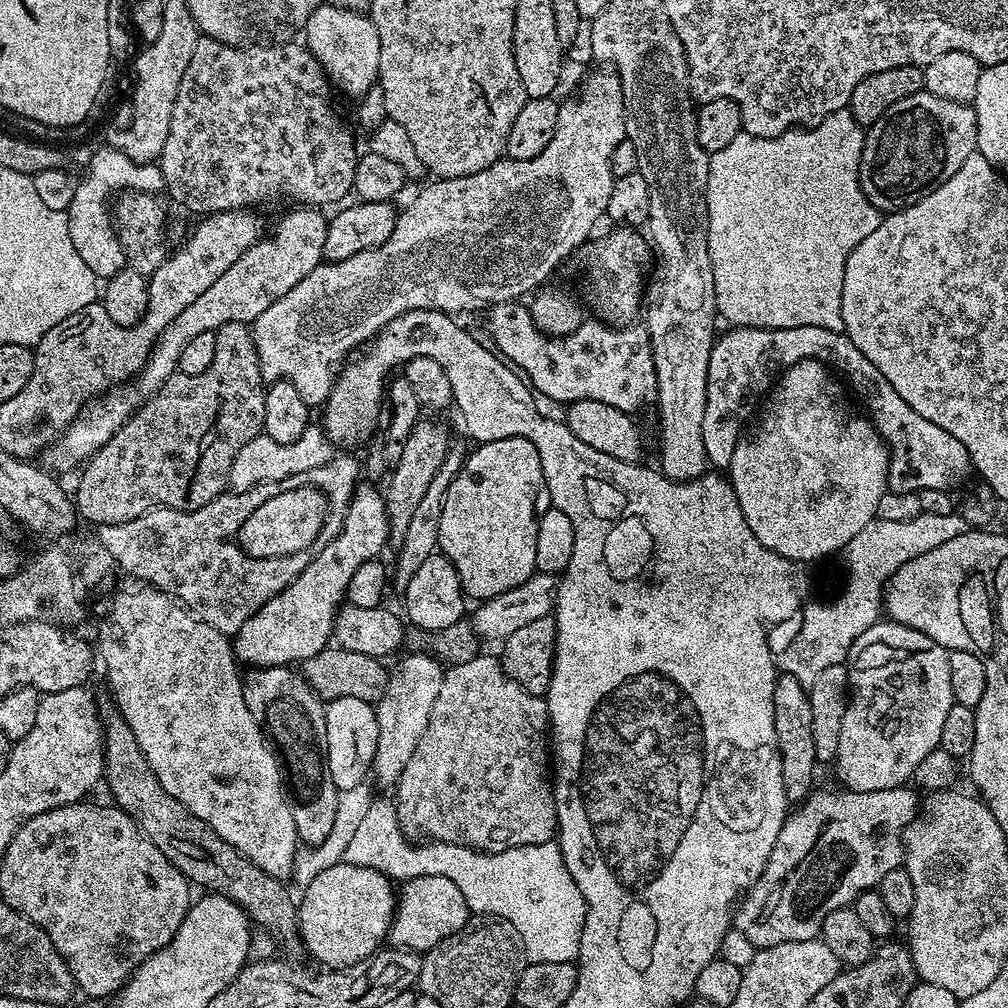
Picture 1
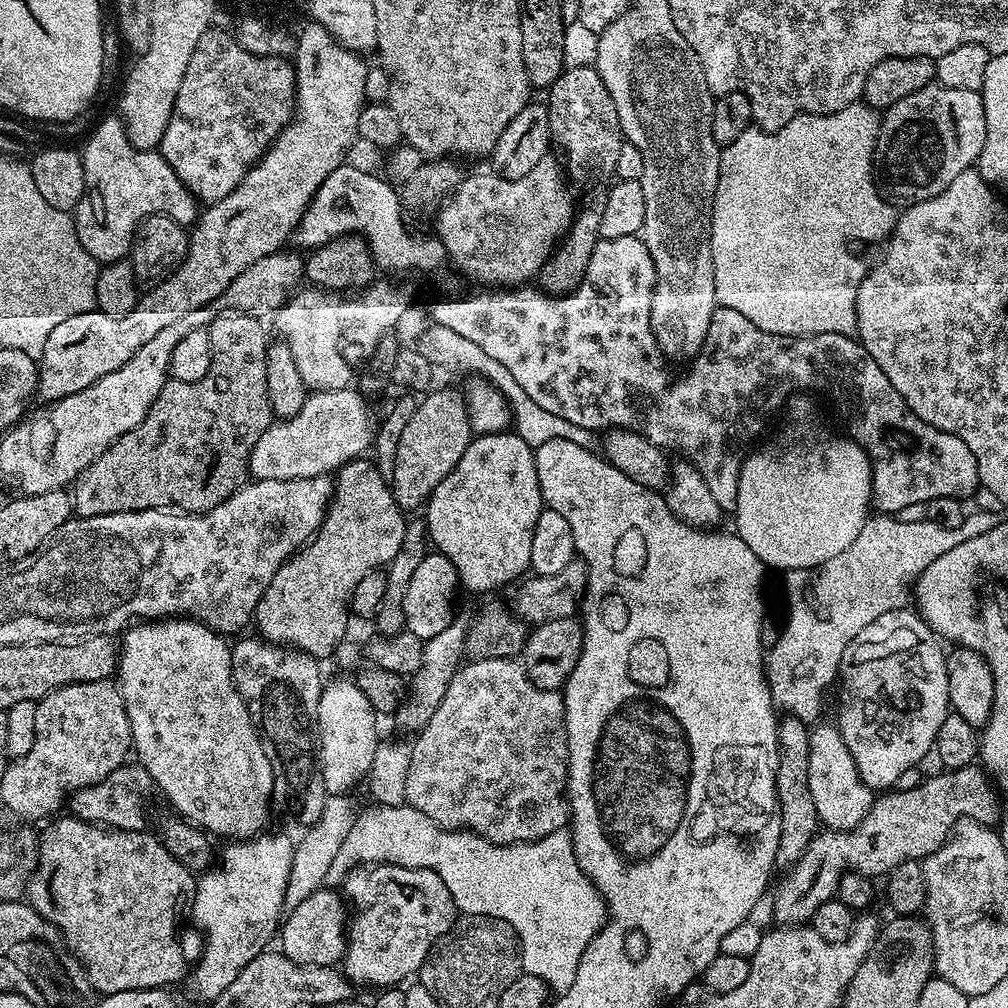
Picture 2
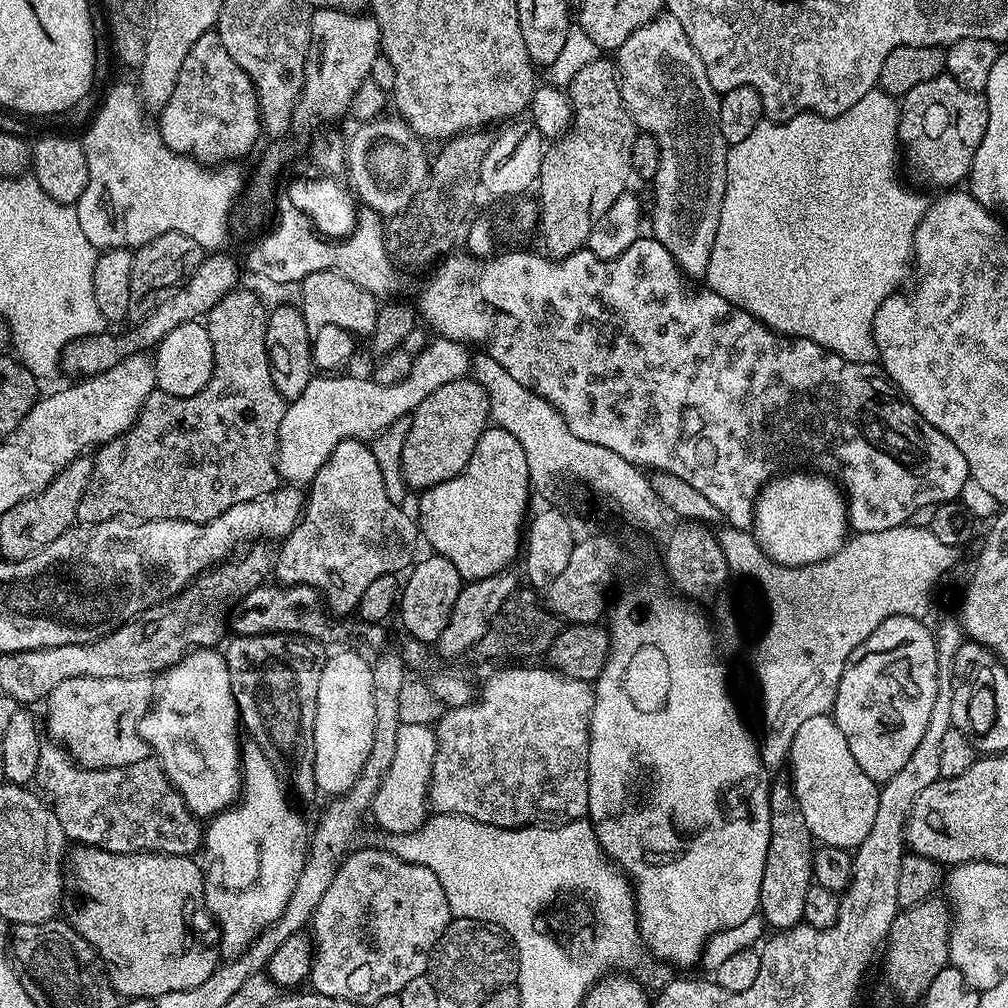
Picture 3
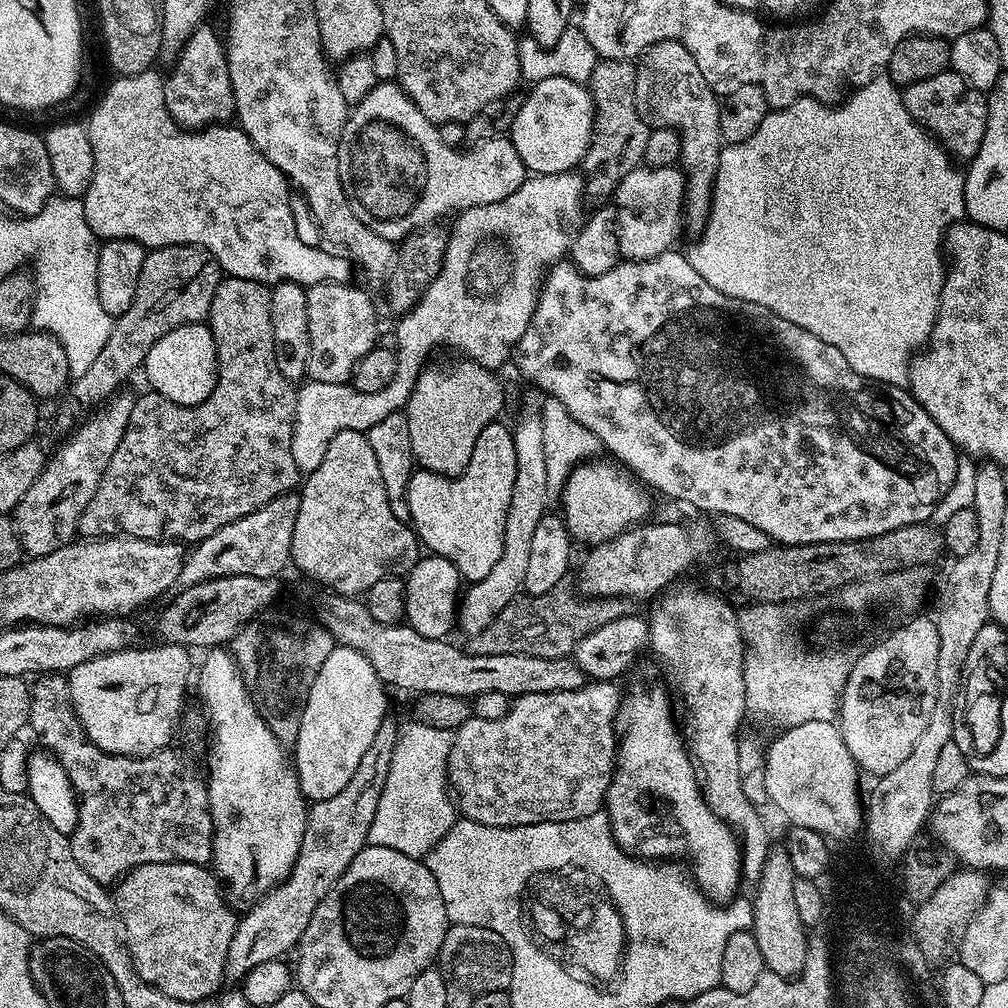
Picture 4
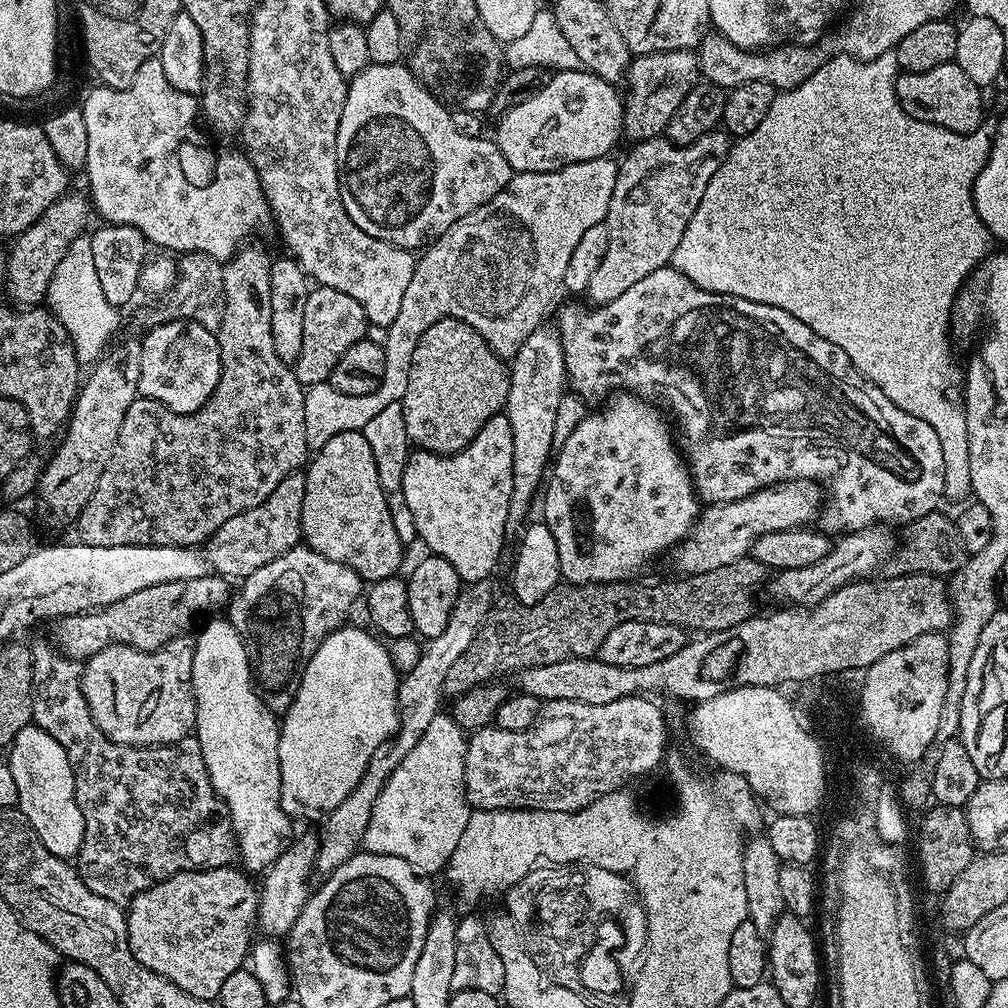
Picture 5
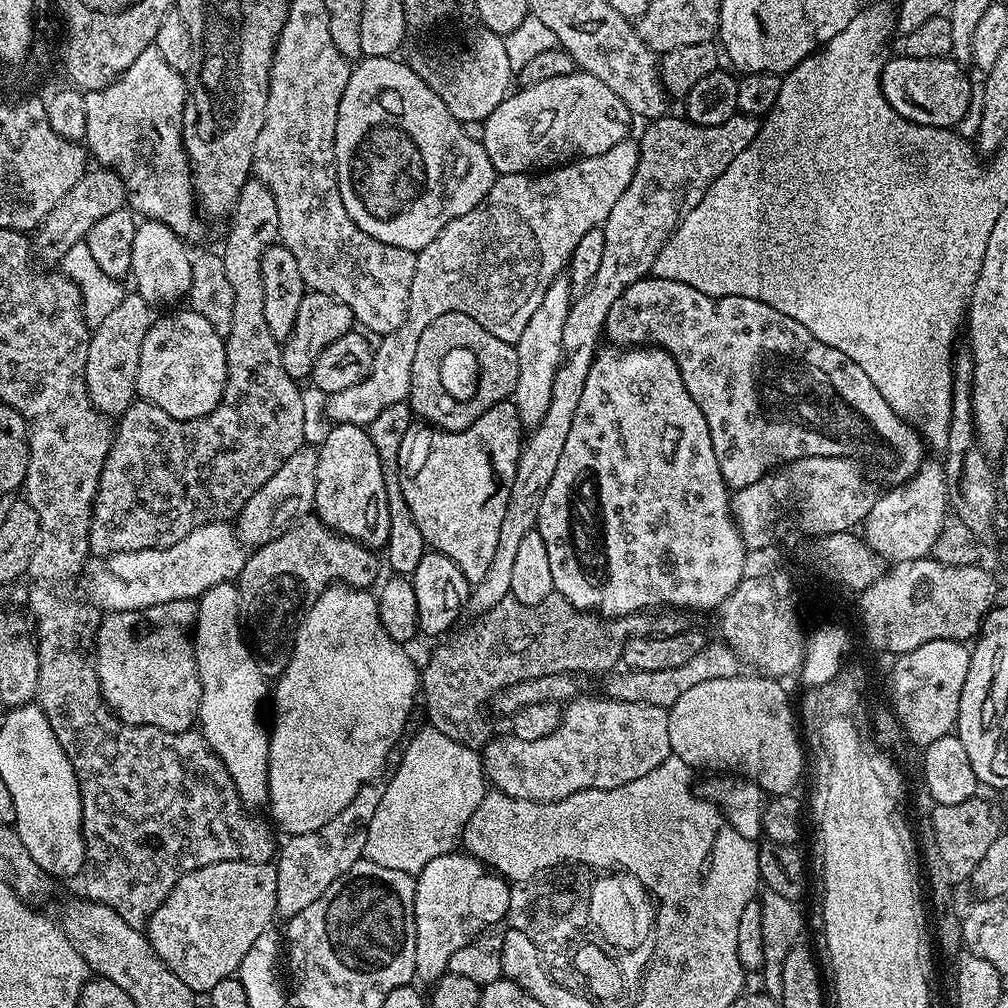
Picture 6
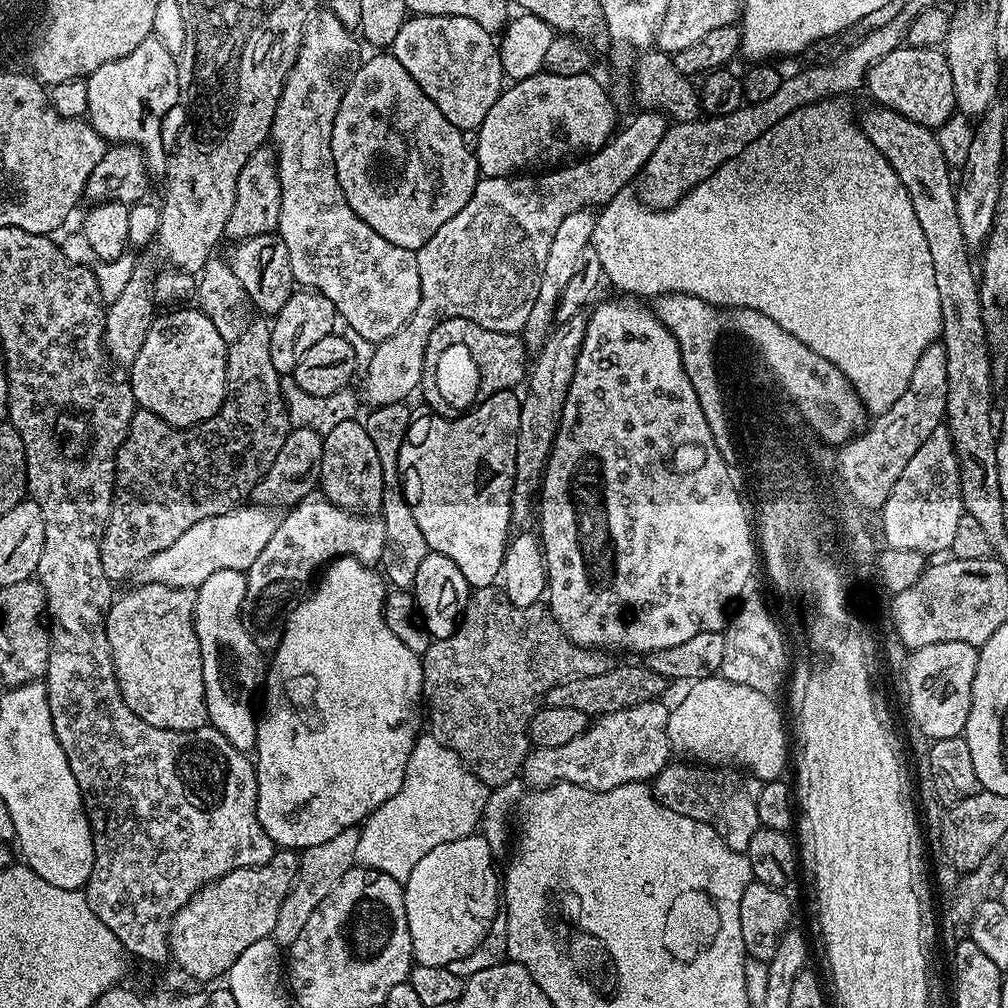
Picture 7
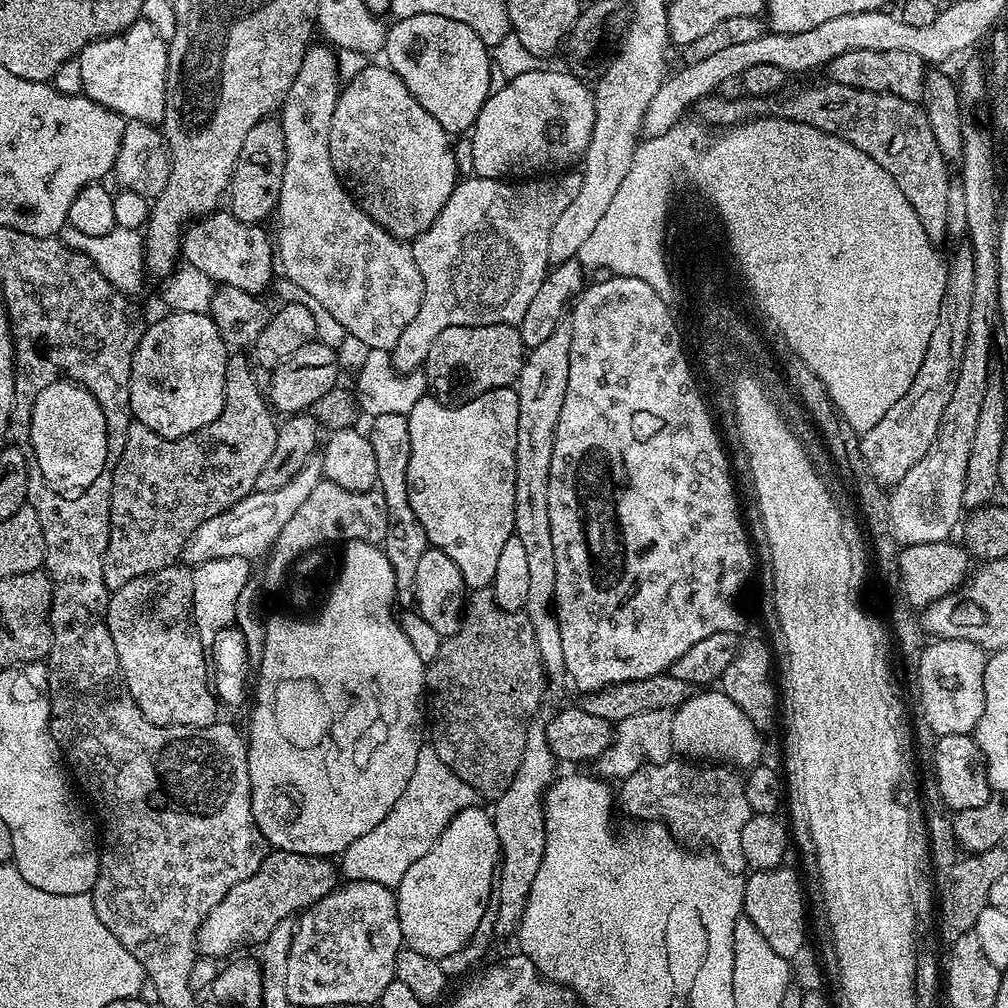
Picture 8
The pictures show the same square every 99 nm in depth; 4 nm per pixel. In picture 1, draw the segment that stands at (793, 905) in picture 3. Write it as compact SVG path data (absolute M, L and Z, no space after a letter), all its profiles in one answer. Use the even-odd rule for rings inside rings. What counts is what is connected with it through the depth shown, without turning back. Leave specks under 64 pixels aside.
M780 674L774 686L774 734L782 762L784 796L789 802L799 802L813 791L812 779L816 776L816 751L814 750L814 710L810 710L809 689L796 677Z

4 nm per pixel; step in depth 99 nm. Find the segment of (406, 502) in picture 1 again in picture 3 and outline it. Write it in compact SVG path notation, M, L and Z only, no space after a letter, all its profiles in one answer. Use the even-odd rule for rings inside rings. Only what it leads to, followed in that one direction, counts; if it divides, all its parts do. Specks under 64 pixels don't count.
M473 378L438 386L411 415L410 434L402 445L402 474L409 489L433 488L457 476L470 462L478 438L489 427L487 392Z

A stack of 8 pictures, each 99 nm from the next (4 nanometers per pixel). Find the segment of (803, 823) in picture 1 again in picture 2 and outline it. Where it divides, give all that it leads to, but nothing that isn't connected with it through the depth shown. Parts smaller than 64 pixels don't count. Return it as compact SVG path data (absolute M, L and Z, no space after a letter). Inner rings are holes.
M969 766L967 768L953 768L951 770L940 770L937 776L929 775L921 784L913 788L901 788L899 790L888 790L883 794L877 795L869 812L856 826L848 831L831 831L820 830L817 831L816 837L810 842L810 846L806 846L806 850L802 854L802 858L798 858L798 862L793 864L791 869L783 873L784 876L780 880L780 885L776 888L776 894L772 898L772 916L776 919L775 923L780 926L804 926L809 923L814 914L814 910L818 910L818 906L822 906L822 902L833 899L836 894L836 887L838 882L843 878L845 872L860 872L863 876L871 876L873 878L883 877L894 866L898 866L907 860L923 861L925 856L929 856L934 850L938 850L952 835L956 824L962 820L977 820L980 824L987 824L989 826L997 823L998 817L1002 811L1001 801L998 799L997 789L994 787L989 775L980 766Z

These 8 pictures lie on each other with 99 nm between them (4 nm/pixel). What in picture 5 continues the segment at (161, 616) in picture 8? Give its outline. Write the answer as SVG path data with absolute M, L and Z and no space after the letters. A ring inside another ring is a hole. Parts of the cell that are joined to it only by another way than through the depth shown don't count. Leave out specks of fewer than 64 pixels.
M191 635L179 636L170 641L166 646L162 646L157 652L143 652L130 646L115 644L98 654L94 654L83 665L80 685L84 691L86 702L90 706L90 714L94 718L96 725L110 738L115 744L129 744L132 748L155 748L161 744L176 744L182 738L186 738L196 726L196 699L192 689L192 667L194 666L194 650L196 641Z

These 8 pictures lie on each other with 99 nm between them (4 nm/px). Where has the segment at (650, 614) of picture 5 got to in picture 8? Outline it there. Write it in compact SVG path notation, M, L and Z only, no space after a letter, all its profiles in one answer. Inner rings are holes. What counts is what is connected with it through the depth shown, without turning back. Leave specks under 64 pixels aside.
M491 587L473 588L467 593L466 603L462 613L460 628L452 636L445 636L441 639L438 658L434 658L431 664L426 668L426 692L430 697L430 747L436 751L438 758L475 790L477 797L488 799L488 802L494 802L502 794L506 794L506 786L514 782L514 774L518 774L518 766L522 762L522 750L526 750L526 734L528 733L529 724L533 723L536 711L540 708L540 703L544 700L544 684L546 677L542 658L538 654L538 642L534 642L534 630L530 626L528 617L523 611L507 612L498 606L494 598Z

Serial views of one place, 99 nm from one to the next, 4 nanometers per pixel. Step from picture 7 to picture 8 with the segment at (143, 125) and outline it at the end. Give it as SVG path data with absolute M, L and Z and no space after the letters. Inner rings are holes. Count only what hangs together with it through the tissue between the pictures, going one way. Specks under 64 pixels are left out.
M143 18L117 36L103 36L78 53L82 68L83 95L114 110L128 120L160 122L166 106L168 41Z

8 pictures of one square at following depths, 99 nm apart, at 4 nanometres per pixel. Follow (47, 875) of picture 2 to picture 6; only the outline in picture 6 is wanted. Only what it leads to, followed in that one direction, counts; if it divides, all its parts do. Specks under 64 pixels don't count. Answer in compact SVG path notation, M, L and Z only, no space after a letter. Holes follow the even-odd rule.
M214 862L210 866L202 866L182 878L170 890L166 902L154 910L154 914L148 919L146 935L150 946L156 952L158 958L186 986L190 986L193 994L206 994L222 978L236 976L240 963L256 941L258 934L273 927L272 916L277 915L276 895L278 894L278 874L275 863L255 864L254 862Z

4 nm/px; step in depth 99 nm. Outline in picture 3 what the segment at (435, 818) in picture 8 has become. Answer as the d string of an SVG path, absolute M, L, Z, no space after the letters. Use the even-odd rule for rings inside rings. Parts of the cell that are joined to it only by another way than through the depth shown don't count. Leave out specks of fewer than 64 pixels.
M401 724L398 730L398 742L394 745L394 760L390 762L390 770L386 770L386 778L382 778L382 786L378 786L378 794L374 794L372 799L372 807L370 809L371 819L376 819L376 824L381 828L381 833L391 834L397 836L398 834L406 834L407 832L413 832L423 826L424 821L428 819L430 815L430 805L428 803L428 779L432 773L432 759L436 753L436 730L433 725L430 724Z

